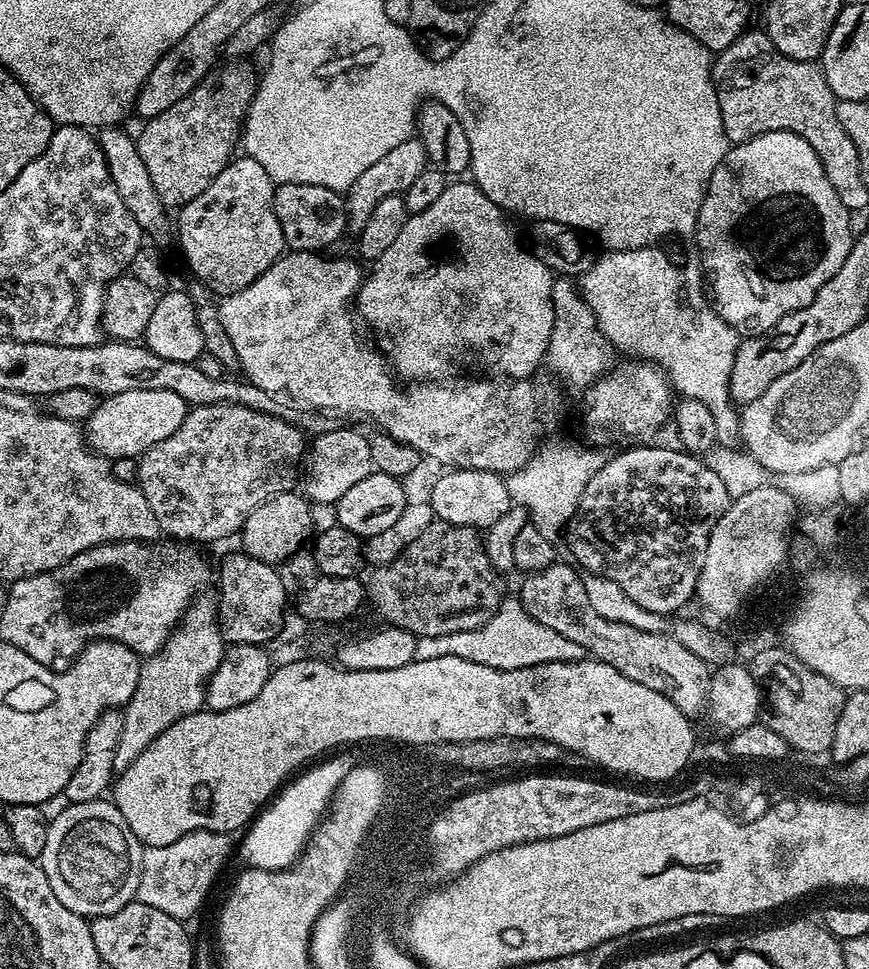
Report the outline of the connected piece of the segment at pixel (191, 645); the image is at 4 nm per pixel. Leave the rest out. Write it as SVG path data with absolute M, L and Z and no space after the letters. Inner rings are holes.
M204 590L197 595L184 613L172 637L160 649L147 657L140 665L138 686L122 708L124 725L118 738L118 750L114 754L114 766L118 770L128 768L174 722L205 707L205 688L208 680L223 661L226 645L220 632L218 596L215 591Z

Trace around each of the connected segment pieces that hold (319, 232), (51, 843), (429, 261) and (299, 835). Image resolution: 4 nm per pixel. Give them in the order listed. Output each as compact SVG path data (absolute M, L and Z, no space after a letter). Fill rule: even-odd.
M294 182L275 185L274 214L282 226L282 238L293 252L323 253L348 228L348 206L345 197L326 186Z
M101 798L94 802L68 804L57 814L56 820L54 816L46 834L46 850L42 850L38 863L50 882L50 890L58 894L58 902L62 902L66 910L74 910L74 914L85 918L95 918L114 914L136 899L143 853L140 840L134 830L130 830L115 803Z
M449 183L448 188L442 190L438 202L426 206L426 210L411 213L406 226L402 226L402 231L398 233L398 239L390 245L390 250L386 250L386 254L382 254L380 260L375 261L373 268L376 269L365 275L364 282L360 285L360 291L356 293L354 308L359 319L363 323L365 320L372 327L372 332L376 335L377 340L375 343L384 353L384 359L388 361L391 371L401 381L444 382L449 378L459 377L461 374L483 374L488 378L522 380L531 377L533 375L531 372L540 363L543 365L548 355L550 334L554 330L554 302L552 301L554 274L536 257L536 253L531 247L523 248L516 241L516 236L512 233L511 226L508 225L509 217L504 209L499 208L494 202L490 202L490 198L486 198L486 194L482 194L482 190L476 187L475 183L467 183Z
M348 754L330 756L305 769L289 781L277 796L263 809L245 831L242 856L247 867L280 871L288 868L296 859L315 831L321 818L327 813L332 796L346 774L356 766L356 760Z

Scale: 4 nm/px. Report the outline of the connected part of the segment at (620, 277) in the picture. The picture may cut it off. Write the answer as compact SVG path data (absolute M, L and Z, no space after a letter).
M663 247L639 248L628 251L609 251L578 278L578 291L599 324L600 332L609 345L632 358L654 363L669 377L669 384L685 399L698 399L714 419L716 444L736 448L740 442L740 418L729 394L730 372L740 349L741 333L726 323L711 304L701 261L694 257L678 265L662 250Z

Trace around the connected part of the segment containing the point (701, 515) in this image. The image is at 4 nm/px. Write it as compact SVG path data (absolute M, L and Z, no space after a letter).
M628 448L613 460L605 459L594 478L590 478L566 529L571 559L583 571L618 582L642 610L671 614L695 597L712 524L729 503L726 486L699 455L680 448Z

